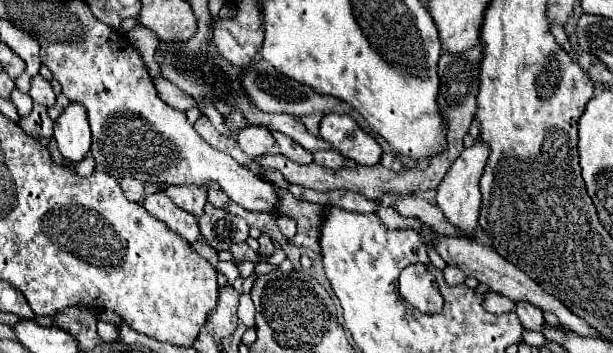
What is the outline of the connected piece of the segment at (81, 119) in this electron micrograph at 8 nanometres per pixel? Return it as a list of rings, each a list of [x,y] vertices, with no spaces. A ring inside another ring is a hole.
[[[71,102],[55,124],[55,140],[61,156],[67,162],[81,162],[91,148],[91,130],[85,108]]]

